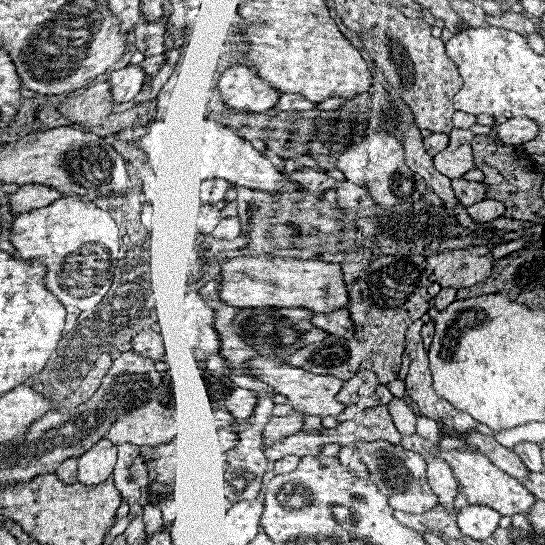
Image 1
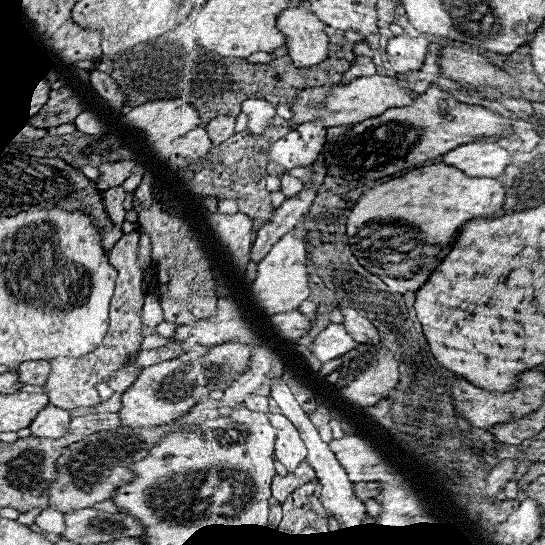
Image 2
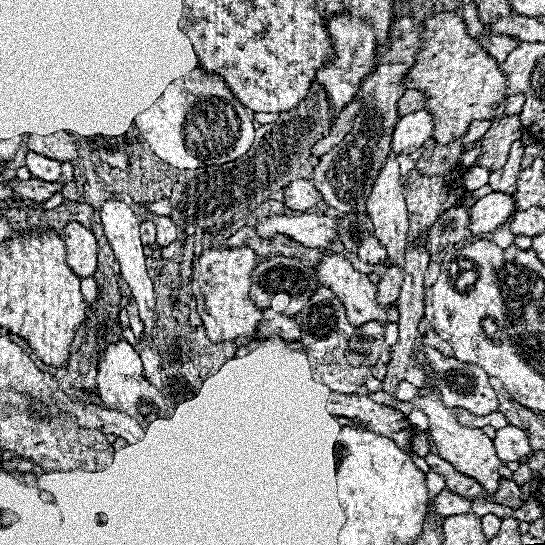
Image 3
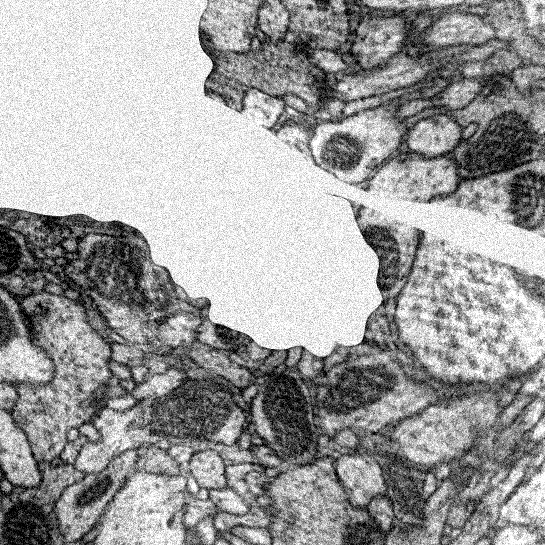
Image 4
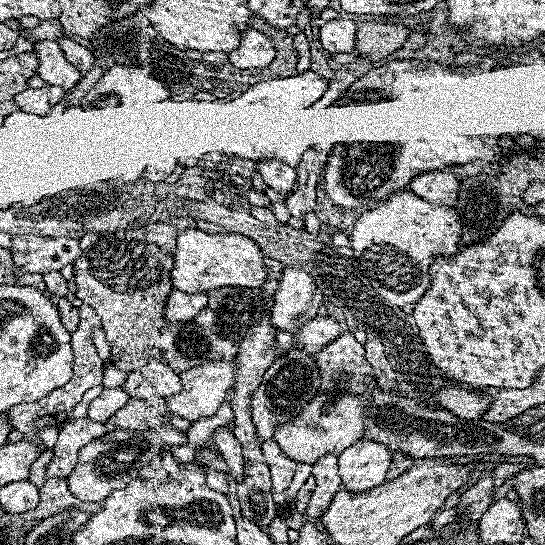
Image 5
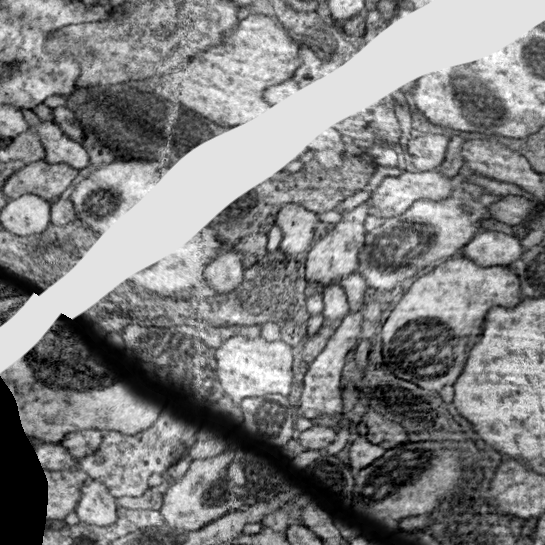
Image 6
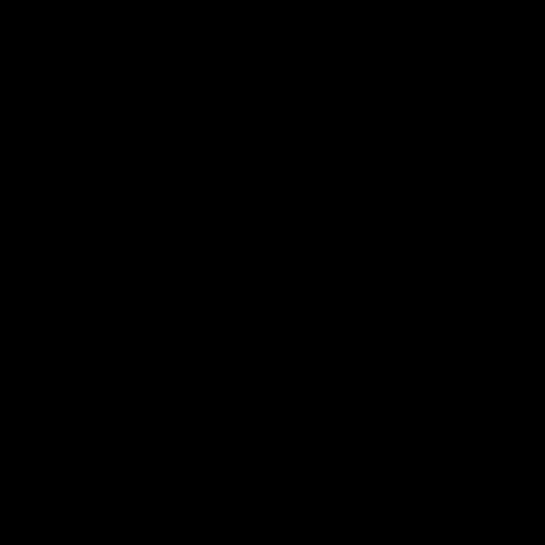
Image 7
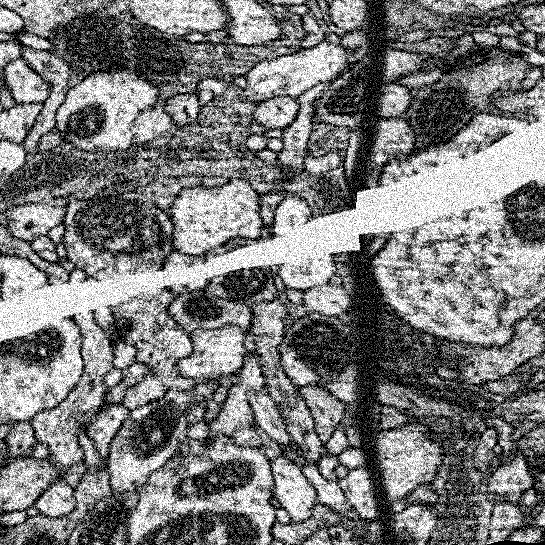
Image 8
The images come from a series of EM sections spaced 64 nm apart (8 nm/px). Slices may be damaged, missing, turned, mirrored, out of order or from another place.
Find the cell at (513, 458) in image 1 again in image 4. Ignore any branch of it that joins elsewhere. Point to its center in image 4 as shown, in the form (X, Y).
(3, 396)

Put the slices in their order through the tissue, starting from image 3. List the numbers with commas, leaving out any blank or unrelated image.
3, 1, 5, 8, 2, 6, 4

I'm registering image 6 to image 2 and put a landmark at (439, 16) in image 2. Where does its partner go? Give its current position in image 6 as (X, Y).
(453, 114)

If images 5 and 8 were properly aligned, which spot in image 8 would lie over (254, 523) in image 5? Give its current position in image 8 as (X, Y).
(296, 471)

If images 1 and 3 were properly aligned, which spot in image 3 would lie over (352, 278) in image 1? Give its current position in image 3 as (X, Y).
(227, 351)

